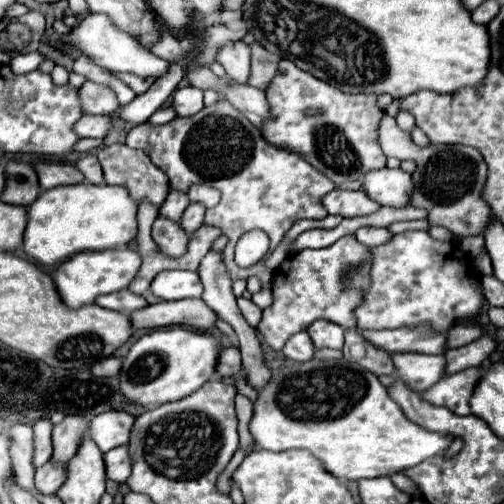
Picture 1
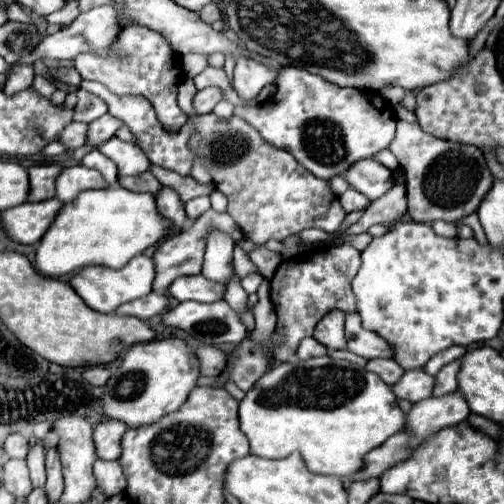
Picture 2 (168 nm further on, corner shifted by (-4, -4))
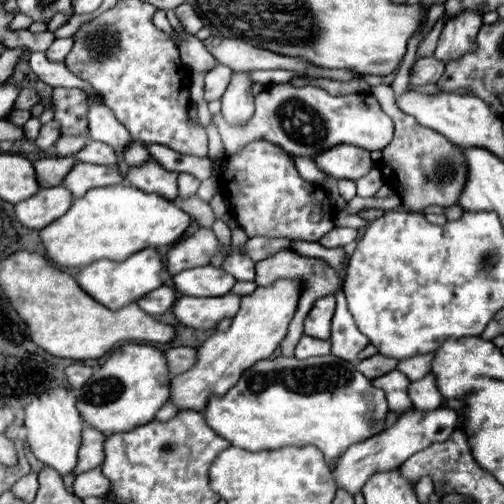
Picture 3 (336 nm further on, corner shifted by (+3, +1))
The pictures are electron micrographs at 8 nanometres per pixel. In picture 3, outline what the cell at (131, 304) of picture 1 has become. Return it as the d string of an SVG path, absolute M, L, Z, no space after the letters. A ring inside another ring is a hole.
M162 285L160 289L154 289L154 291L148 293L146 297L142 297L142 299L138 301L138 305L140 305L140 309L144 309L146 313L158 317L158 315L166 313L166 311L174 305L174 301L176 301L176 291L174 291L172 287Z

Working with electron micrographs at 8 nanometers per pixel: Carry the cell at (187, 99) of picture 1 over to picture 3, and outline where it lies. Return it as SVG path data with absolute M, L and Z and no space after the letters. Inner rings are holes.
M216 65L216 69L208 71L206 75L206 89L204 89L204 101L214 101L220 99L230 83L232 77L232 69L228 69L226 65Z

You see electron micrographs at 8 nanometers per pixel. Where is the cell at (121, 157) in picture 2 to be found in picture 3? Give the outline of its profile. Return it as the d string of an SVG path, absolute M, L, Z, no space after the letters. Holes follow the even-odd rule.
M88 95L88 121L90 121L90 139L108 143L116 149L118 155L122 155L124 147L132 141L128 129L120 125L120 121L114 117L114 113L102 103L100 97Z

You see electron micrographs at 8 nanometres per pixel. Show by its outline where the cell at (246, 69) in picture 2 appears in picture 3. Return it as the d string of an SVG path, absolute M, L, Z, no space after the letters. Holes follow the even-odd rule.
M234 73L222 97L222 115L230 125L244 125L254 113L254 97L250 93L252 81L248 73Z

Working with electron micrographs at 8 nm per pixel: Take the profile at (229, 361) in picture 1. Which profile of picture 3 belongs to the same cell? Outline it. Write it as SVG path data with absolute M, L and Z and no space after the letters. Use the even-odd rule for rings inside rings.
M168 347L164 351L170 375L178 375L188 371L196 363L196 349L192 347Z

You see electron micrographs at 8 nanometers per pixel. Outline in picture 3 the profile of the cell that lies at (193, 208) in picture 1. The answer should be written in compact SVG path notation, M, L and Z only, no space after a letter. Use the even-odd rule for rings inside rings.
M180 173L178 175L178 191L180 191L182 197L194 195L198 191L198 185L200 185L200 181L194 175L190 175L190 173Z

